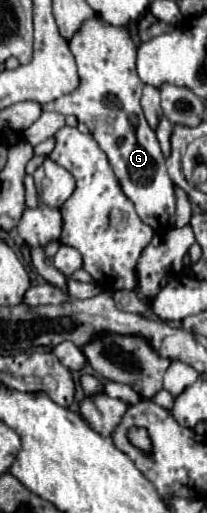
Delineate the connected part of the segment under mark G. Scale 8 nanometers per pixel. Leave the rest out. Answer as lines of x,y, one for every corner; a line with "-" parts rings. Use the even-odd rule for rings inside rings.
92,16
70,38
70,50
78,64
80,86
42,108
64,116
74,114
78,122
84,122
98,146
106,152
114,174
120,180
124,194
134,202
138,216
156,222
148,224
154,230
166,228
176,210
174,184
166,172
164,154
156,134
148,126
140,108
144,84
136,74
136,44
130,30
126,26
106,24
106,20

